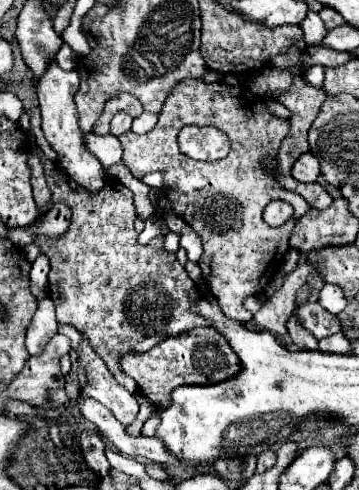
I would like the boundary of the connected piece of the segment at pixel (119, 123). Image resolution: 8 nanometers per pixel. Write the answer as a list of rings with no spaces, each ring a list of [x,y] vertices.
[[[116,114],[112,118],[112,126],[110,126],[110,134],[112,136],[120,136],[124,132],[128,132],[132,126],[132,116],[130,114]]]

